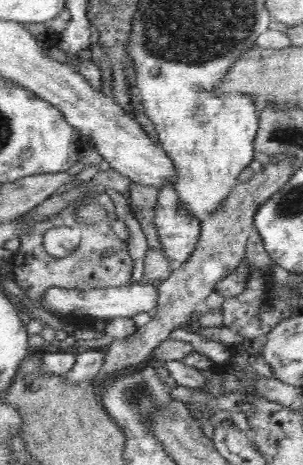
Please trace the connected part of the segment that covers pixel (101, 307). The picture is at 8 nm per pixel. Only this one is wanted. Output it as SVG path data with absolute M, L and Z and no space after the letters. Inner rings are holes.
M142 279L141 282L130 282L120 286L98 287L92 290L74 290L48 288L44 296L45 304L40 309L47 310L55 316L66 316L71 312L78 314L92 315L96 318L134 318L140 312L153 314L156 312L159 302L158 287L153 282Z

